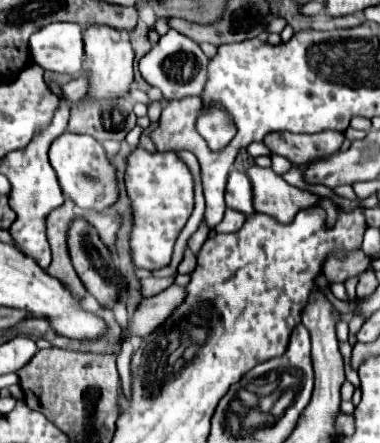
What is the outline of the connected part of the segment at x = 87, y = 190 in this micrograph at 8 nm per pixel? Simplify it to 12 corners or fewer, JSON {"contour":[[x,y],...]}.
{"contour":[[65,131],[49,149],[61,191],[103,213],[115,169],[89,135]]}

